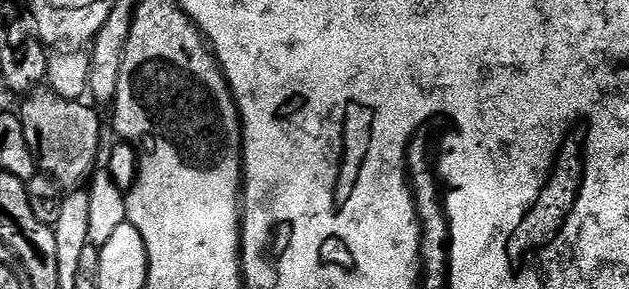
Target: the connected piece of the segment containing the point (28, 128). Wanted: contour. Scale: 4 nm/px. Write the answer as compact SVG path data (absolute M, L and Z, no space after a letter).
M35 89L22 101L23 108L18 108L17 114L25 129L25 141L29 141L29 153L33 153L36 168L42 174L51 176L60 188L82 188L97 167L95 158L99 155L99 115L94 111L96 108L86 107L86 102L83 101L61 97L50 89Z

